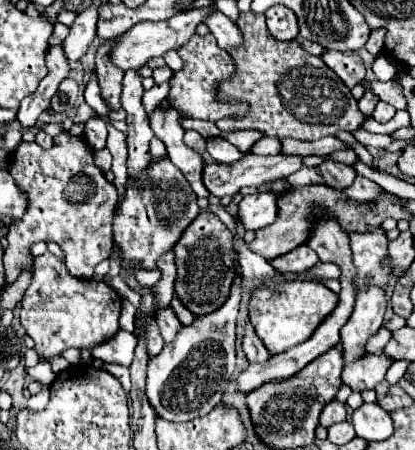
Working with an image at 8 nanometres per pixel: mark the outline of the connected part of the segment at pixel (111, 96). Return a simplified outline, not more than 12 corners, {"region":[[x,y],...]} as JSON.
{"region":[[98,48],[96,74],[100,96],[110,110],[120,110],[122,72],[108,64],[108,48]]}

